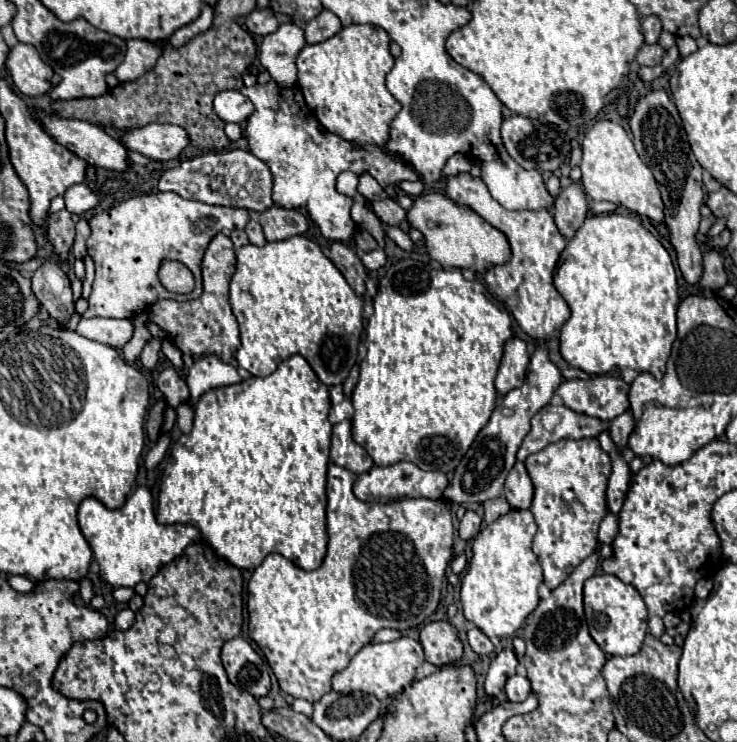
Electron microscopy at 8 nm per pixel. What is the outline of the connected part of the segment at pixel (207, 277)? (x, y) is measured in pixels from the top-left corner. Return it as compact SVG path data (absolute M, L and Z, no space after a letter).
M217 234L203 258L203 294L189 302L157 300L147 308L149 320L155 322L185 356L207 356L215 354L223 362L233 362L233 354L239 348L239 328L229 306L229 282L235 274L235 250L233 242L225 234Z

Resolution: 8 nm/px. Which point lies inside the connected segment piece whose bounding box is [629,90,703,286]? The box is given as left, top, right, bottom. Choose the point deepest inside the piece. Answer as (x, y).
(658, 135)

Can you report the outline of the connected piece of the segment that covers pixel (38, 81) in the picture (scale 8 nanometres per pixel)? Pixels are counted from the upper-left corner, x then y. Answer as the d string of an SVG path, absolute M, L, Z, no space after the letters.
M15 44L5 64L17 90L25 96L41 96L51 90L53 70L39 58L31 44Z

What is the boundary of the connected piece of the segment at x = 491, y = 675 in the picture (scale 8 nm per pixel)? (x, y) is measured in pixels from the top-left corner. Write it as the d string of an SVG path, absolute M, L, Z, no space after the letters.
M503 650L501 654L497 654L497 658L491 662L489 672L485 676L485 692L489 698L495 698L503 690L509 674L515 674L517 662L519 660L513 654L513 650Z

